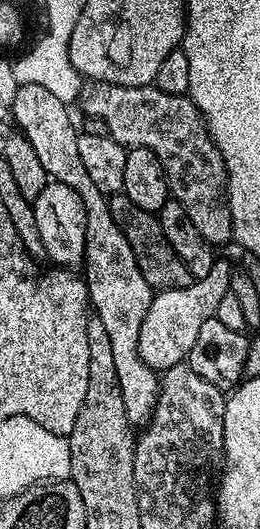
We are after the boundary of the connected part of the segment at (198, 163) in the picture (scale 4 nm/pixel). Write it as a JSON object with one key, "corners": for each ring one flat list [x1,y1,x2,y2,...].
{"corners":[[87,82,82,88,80,104,83,116,100,117,104,125,108,125,108,135,117,143,129,149,131,147,146,147,160,161,170,186,170,194,180,206,192,217,192,225,211,245,230,243,234,237,234,222,230,212,230,197,226,193,226,166,222,154,214,144,214,138,206,128,206,121,198,112,198,107,186,95,164,93,159,87,129,87,102,82]]}

